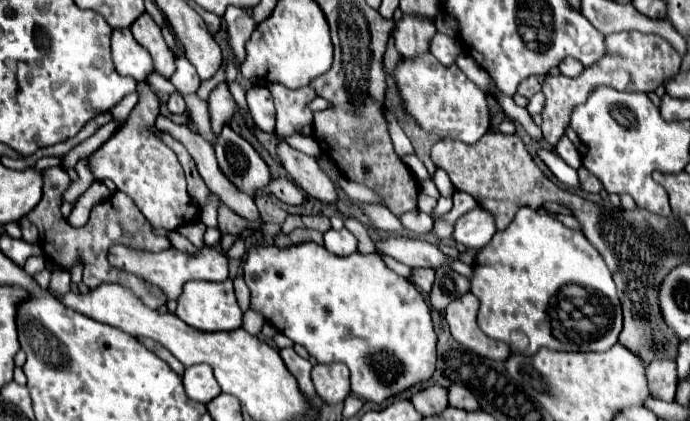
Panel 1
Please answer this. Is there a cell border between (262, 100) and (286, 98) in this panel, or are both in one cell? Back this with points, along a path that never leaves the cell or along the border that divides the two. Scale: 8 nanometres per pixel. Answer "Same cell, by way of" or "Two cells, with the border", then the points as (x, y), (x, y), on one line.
Two cells, with the border (267, 84), (267, 88), (270, 90), (270, 93), (272, 94), (273, 102), (275, 105), (276, 130)

